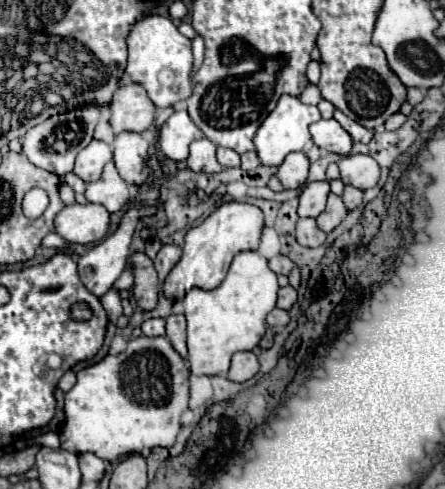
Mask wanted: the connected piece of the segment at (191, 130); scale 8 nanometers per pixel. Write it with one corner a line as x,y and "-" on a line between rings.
177,109
167,119
167,139
163,139
163,155
175,163
189,157
189,145
203,139
201,129
191,121
185,109

